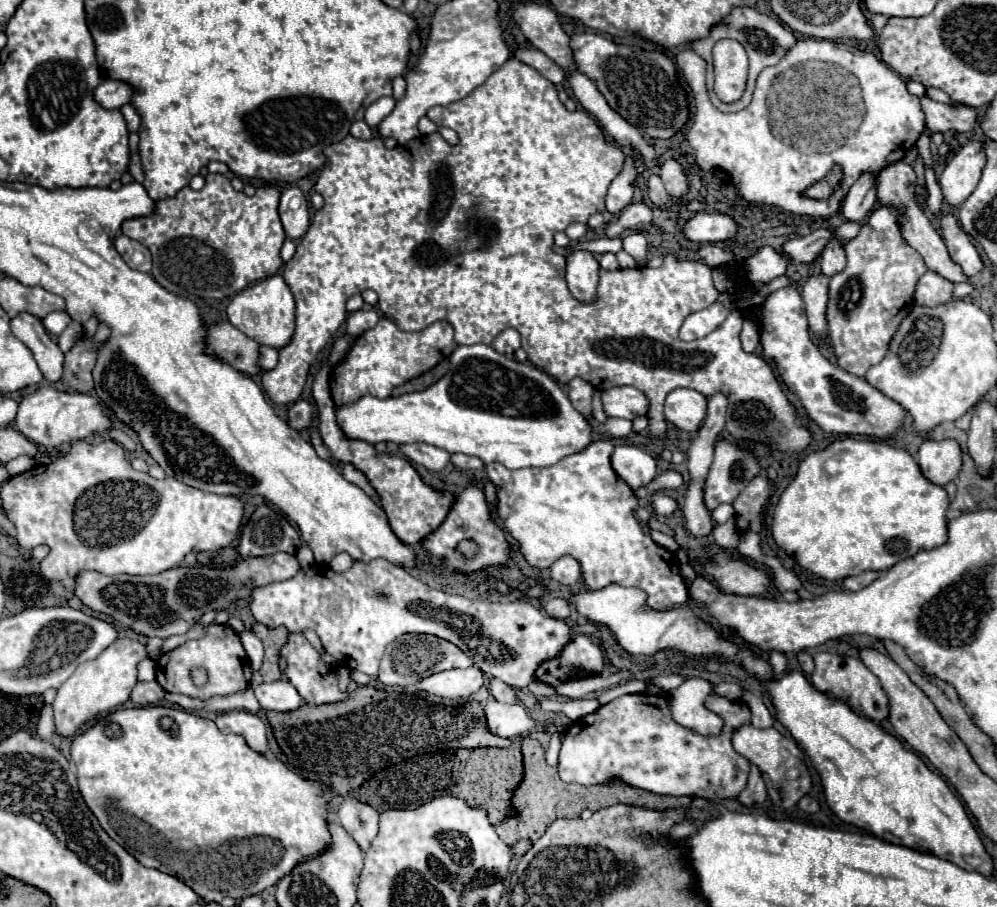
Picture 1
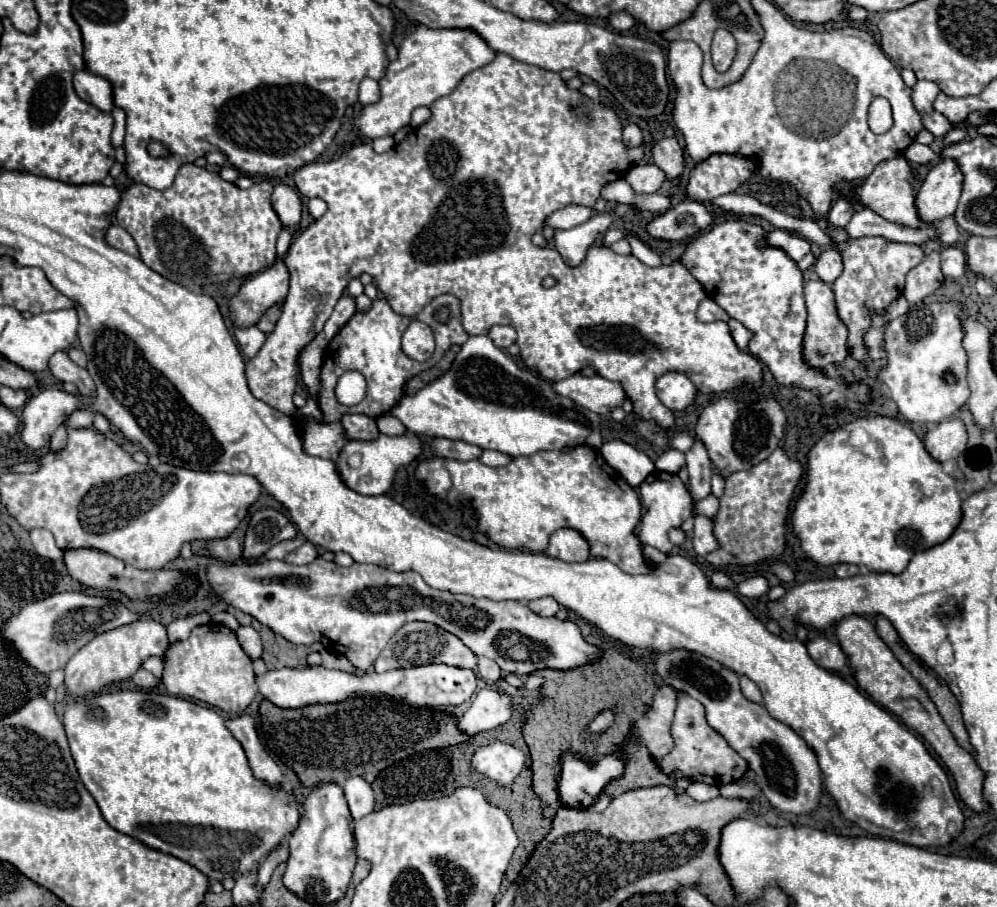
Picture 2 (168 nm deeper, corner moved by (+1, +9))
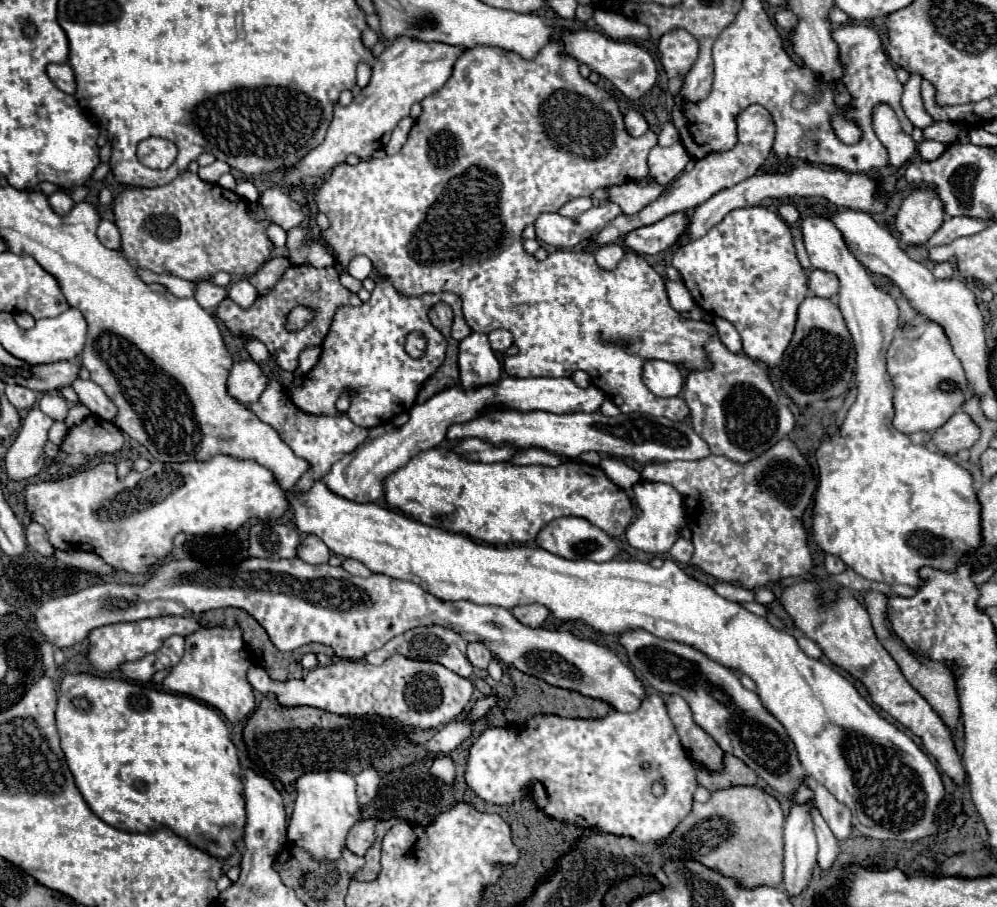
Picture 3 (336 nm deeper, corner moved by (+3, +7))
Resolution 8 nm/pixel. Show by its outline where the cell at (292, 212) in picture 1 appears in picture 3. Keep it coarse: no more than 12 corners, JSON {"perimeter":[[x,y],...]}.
{"perimeter":[[269,188],[259,198],[267,218],[283,230],[303,222],[301,206],[285,190]]}

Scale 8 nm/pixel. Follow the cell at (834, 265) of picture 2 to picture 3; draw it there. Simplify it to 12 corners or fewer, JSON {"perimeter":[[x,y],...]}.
{"perimeter":[[811,270],[809,290],[821,298],[833,298],[839,280],[829,272]]}

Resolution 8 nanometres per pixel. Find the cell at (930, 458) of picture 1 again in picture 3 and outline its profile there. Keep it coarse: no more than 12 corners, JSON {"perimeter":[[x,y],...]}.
{"perimeter":[[957,412],[931,440],[953,456],[971,448],[981,430],[965,412]]}

